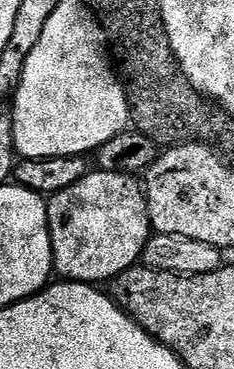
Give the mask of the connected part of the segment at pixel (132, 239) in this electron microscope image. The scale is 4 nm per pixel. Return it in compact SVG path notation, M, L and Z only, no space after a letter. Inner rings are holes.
M91 170L83 179L76 181L76 185L68 185L68 189L49 196L46 207L54 254L53 270L58 275L62 274L59 276L66 281L98 285L101 279L113 279L141 260L144 245L152 234L150 216L146 213L144 187L133 174Z

